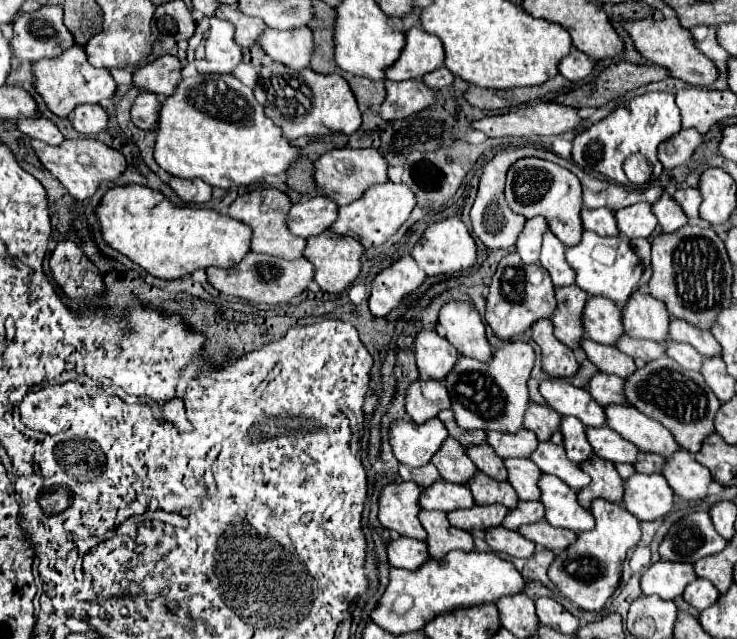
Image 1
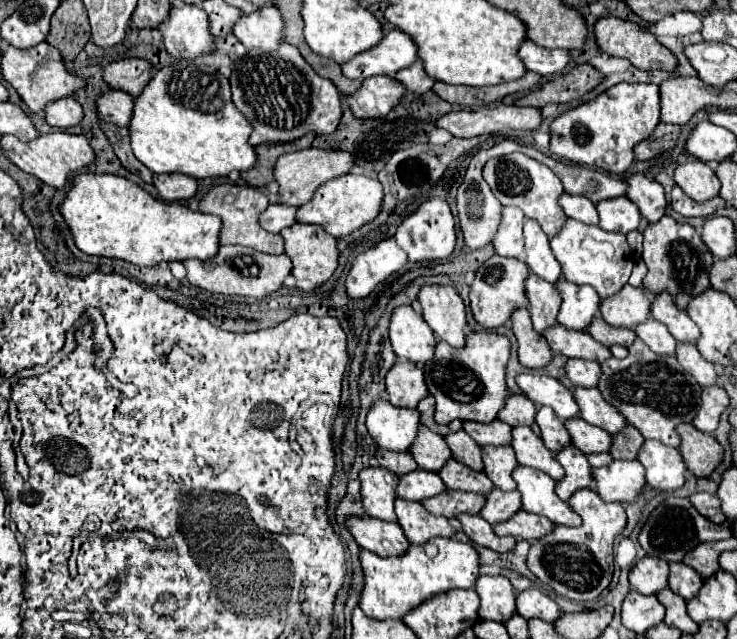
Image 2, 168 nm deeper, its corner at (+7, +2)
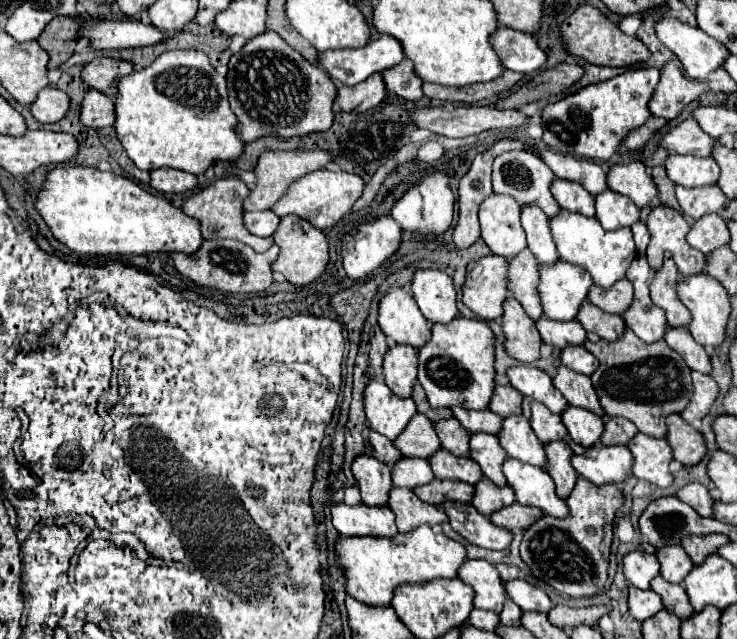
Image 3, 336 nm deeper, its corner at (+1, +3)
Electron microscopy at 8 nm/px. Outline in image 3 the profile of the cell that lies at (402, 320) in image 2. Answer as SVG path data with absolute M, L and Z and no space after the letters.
M390 288L378 302L378 326L382 332L398 344L410 344L416 350L430 340L430 324L422 316L416 300L404 288Z

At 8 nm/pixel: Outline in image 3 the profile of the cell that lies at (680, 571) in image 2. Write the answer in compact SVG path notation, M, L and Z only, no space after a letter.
M682 546L658 548L656 558L660 560L660 576L668 582L674 582L674 584L680 584L684 580L684 576L694 566Z

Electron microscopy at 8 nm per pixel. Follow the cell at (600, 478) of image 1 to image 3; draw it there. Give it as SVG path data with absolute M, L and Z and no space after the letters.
M554 440L544 444L544 452L546 452L546 472L552 476L554 484L556 484L556 494L558 498L566 500L578 480L576 470L570 464L572 458L572 450L564 440Z

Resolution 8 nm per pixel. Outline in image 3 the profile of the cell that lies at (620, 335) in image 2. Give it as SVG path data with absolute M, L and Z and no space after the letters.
M588 300L580 306L580 312L576 314L576 320L578 320L586 330L596 332L596 334L598 334L600 338L604 338L604 340L616 340L616 338L624 332L624 328L626 328L626 324L624 324L624 320L622 320L620 316L608 314L608 312L596 308L596 306L594 306L592 302L588 302Z

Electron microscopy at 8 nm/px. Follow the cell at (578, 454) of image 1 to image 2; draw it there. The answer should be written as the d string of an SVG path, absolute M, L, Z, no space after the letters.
M550 407L538 409L536 423L542 431L542 441L552 453L558 453L558 449L564 449L566 445L570 445L570 435L566 433L564 423L558 419L558 415Z

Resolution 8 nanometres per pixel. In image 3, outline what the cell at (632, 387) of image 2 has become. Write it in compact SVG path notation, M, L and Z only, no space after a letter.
M624 330L624 334L612 342L608 340L598 340L590 342L586 340L584 346L600 360L600 366L596 372L592 372L592 386L598 394L600 406L604 408L606 416L622 416L628 418L630 422L636 424L638 432L652 436L652 438L664 438L666 436L666 416L674 412L682 412L692 396L692 378L690 378L690 368L684 364L682 356L668 348L664 340L658 340L656 344L644 344L632 330Z

